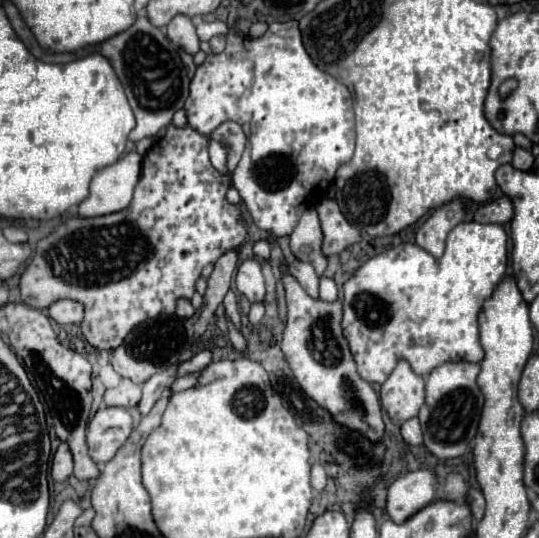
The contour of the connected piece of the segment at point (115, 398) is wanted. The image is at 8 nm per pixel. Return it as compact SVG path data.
M121 379L117 387L105 391L103 399L109 407L133 407L141 399L141 387L135 385L131 379Z

